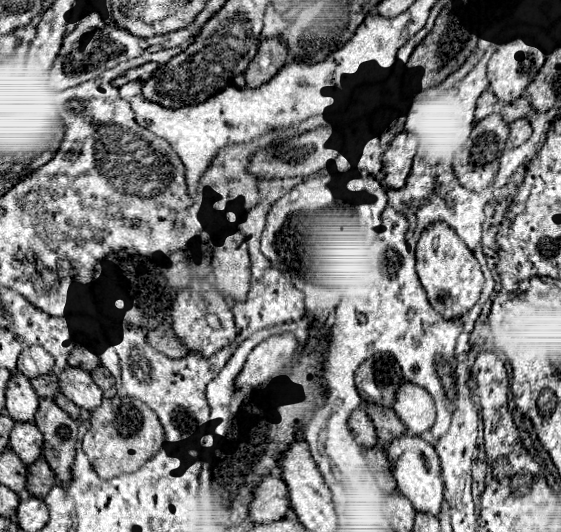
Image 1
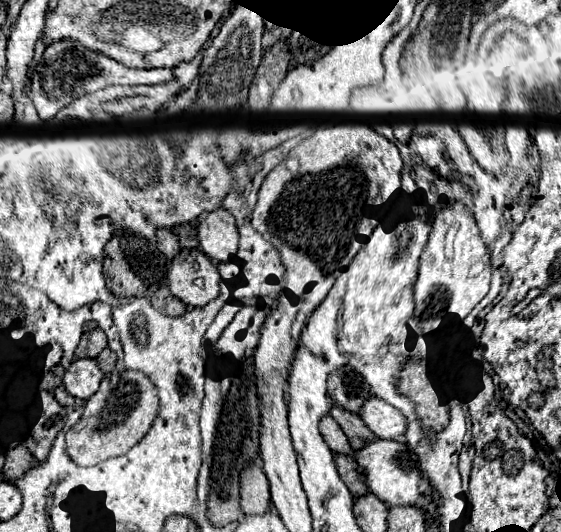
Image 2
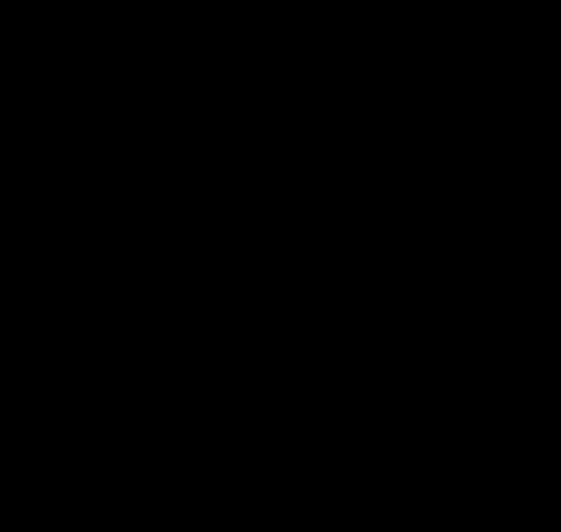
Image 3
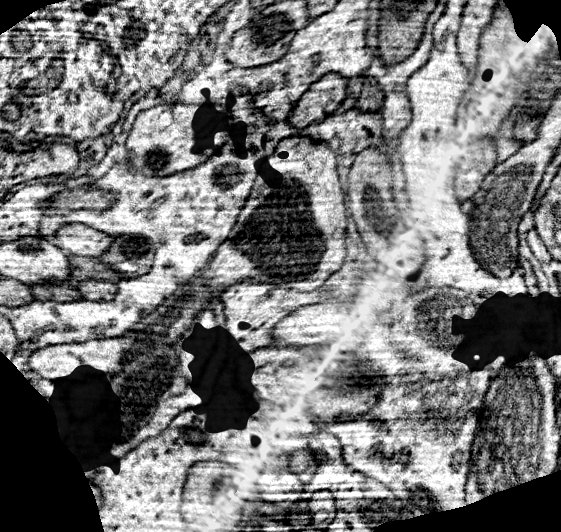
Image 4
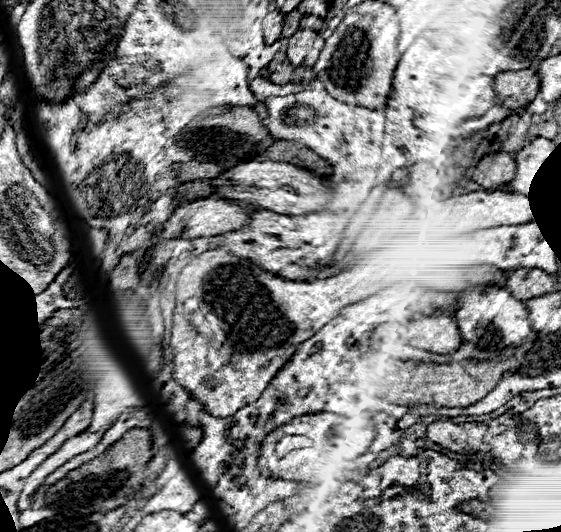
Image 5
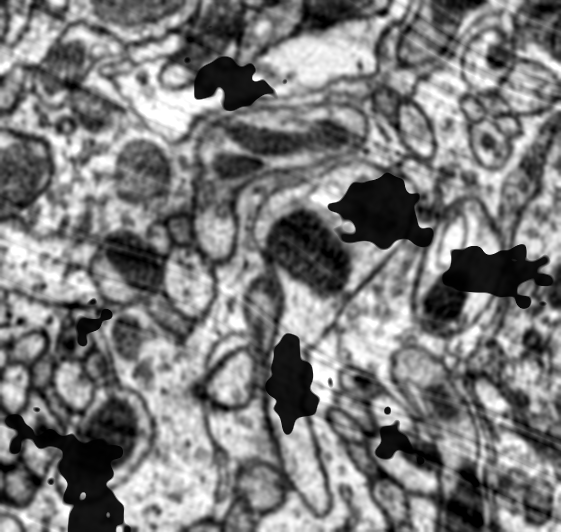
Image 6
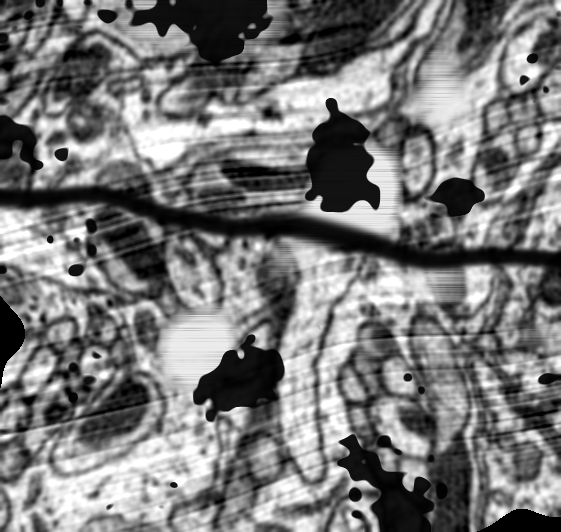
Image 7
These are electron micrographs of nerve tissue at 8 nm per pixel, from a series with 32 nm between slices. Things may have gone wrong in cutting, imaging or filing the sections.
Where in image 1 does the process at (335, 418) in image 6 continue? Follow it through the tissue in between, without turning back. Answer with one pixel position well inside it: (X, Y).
(364, 434)

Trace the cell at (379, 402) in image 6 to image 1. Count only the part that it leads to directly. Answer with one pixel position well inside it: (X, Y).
(417, 411)

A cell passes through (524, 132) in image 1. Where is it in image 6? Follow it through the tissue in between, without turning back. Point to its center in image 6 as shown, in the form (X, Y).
(507, 125)

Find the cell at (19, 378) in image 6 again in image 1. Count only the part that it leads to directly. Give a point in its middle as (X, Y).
(21, 400)

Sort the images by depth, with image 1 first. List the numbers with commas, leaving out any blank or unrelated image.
1, 4, 2, 5, 7, 6

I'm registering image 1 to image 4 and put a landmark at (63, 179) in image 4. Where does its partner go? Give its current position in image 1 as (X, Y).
(471, 380)

